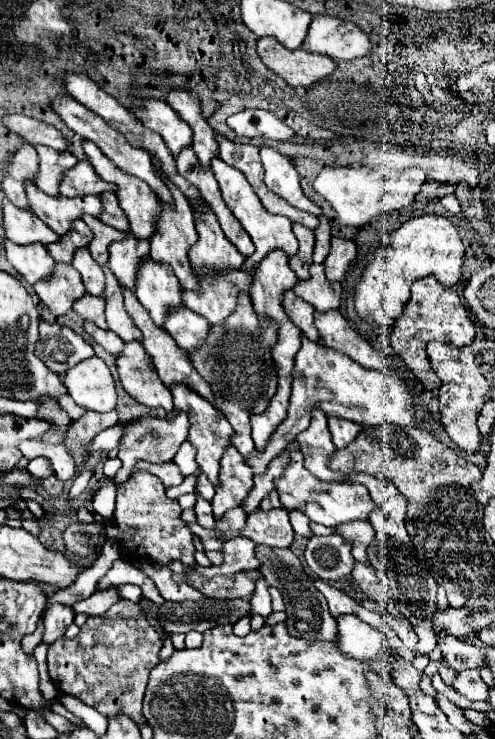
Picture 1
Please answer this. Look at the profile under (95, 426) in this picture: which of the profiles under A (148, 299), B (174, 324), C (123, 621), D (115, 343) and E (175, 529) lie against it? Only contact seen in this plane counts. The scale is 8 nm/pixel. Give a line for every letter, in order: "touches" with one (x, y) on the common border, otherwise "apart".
A: apart
B: apart
C: apart
D: apart
E: apart

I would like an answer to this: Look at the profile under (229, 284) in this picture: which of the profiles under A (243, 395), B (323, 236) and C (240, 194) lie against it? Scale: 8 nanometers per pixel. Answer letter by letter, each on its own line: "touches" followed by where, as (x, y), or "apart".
A: touches (235, 309)
B: apart
C: touches (246, 271)

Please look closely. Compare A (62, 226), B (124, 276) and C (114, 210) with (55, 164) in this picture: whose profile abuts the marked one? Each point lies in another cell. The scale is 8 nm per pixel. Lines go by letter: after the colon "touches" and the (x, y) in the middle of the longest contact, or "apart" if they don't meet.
A: touches (44, 191)
B: apart
C: apart

